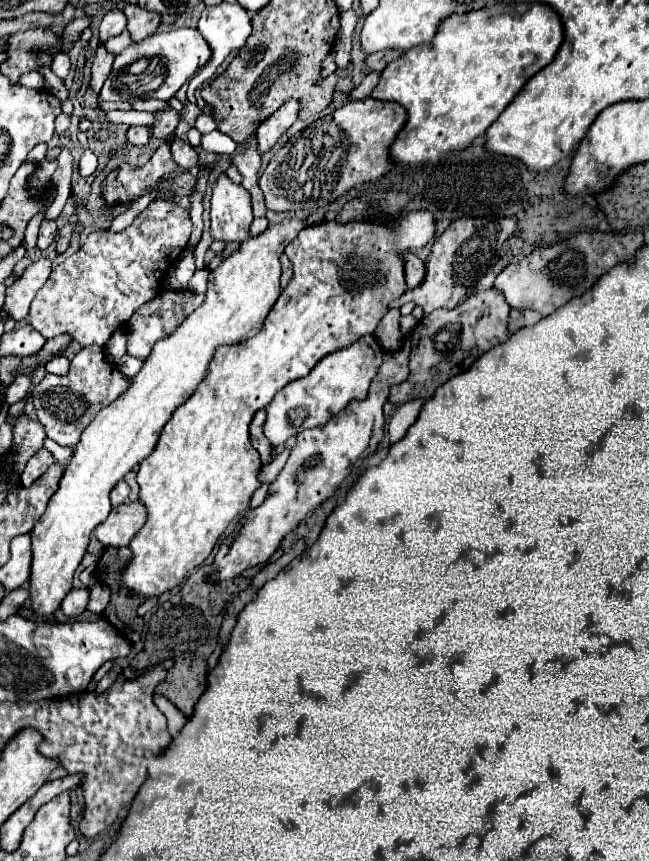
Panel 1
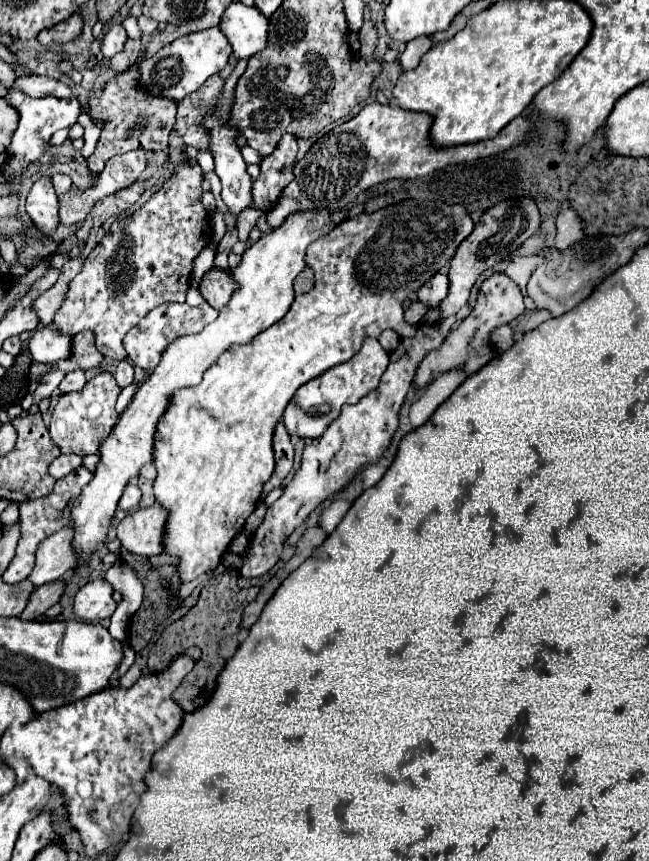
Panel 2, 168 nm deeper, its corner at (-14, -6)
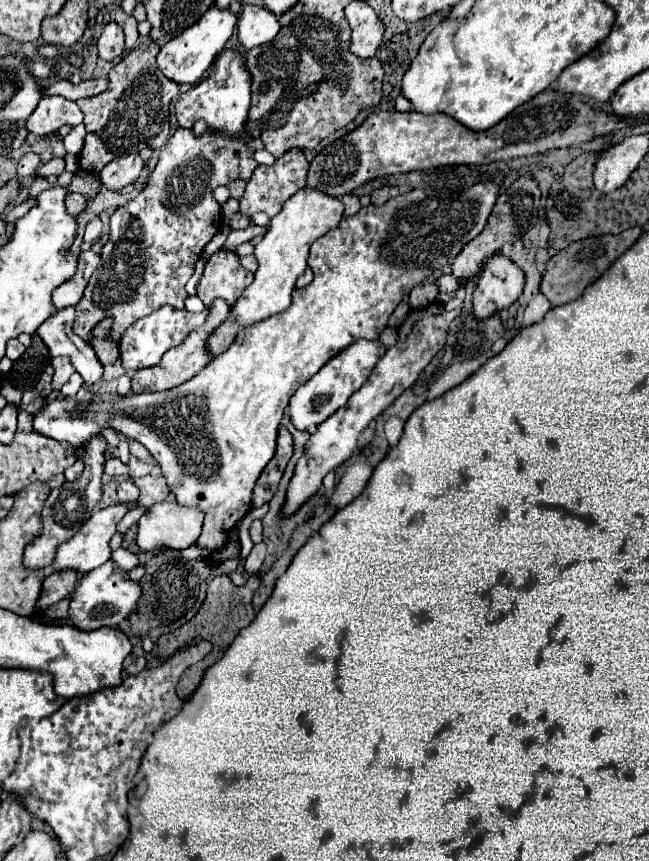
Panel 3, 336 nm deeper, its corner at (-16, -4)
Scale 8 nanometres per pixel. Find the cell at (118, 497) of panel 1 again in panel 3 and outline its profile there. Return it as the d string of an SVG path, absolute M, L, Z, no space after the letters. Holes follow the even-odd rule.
M130 479L128 481L120 481L120 485L118 485L118 499L120 499L120 503L124 503L124 505L136 503L138 495L140 495L140 491L134 485L134 481L130 481Z

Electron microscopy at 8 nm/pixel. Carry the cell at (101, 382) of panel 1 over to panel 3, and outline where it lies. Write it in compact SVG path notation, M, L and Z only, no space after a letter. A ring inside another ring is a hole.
M93 436L91 440L80 450L82 454L77 456L84 462L84 475L76 481L66 481L64 487L60 489L52 489L52 493L48 495L44 509L42 509L42 533L38 537L32 539L32 543L26 545L24 551L24 567L28 569L44 569L52 563L54 559L54 551L56 547L70 539L82 525L84 519L88 519L88 515L92 515L96 503L102 497L102 467L104 467L105 458L104 451L106 449L106 441L101 436Z

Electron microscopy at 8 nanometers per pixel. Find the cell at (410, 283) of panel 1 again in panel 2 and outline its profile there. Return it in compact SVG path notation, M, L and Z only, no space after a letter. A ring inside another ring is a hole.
M436 273L432 281L426 282L418 291L417 296L420 301L426 303L429 309L438 307L438 303L448 295L448 277L442 273Z

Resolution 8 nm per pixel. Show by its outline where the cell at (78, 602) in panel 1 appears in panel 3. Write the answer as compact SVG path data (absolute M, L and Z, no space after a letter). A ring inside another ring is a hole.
M106 561L98 569L90 571L74 591L70 601L70 617L78 629L92 631L98 627L116 627L124 621L132 611L136 611L136 603L140 597L140 585L130 581L124 571L120 571L112 561Z

